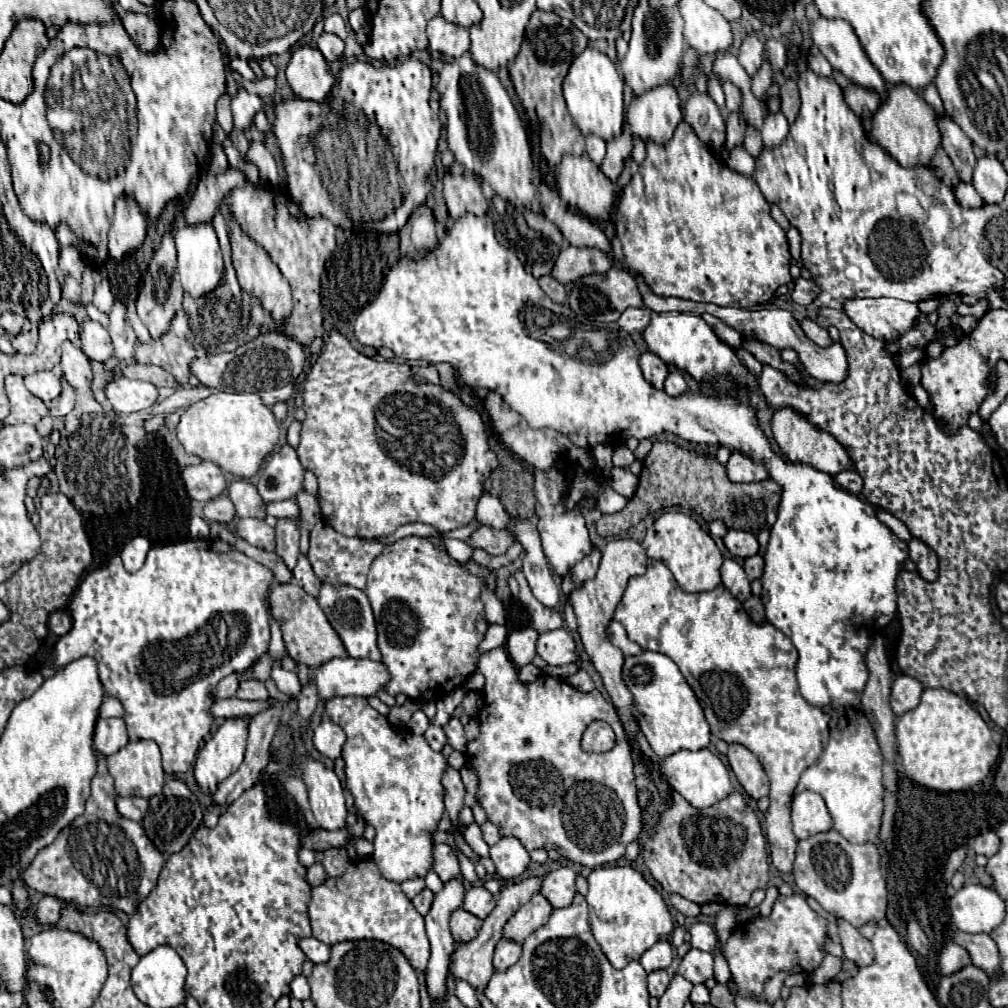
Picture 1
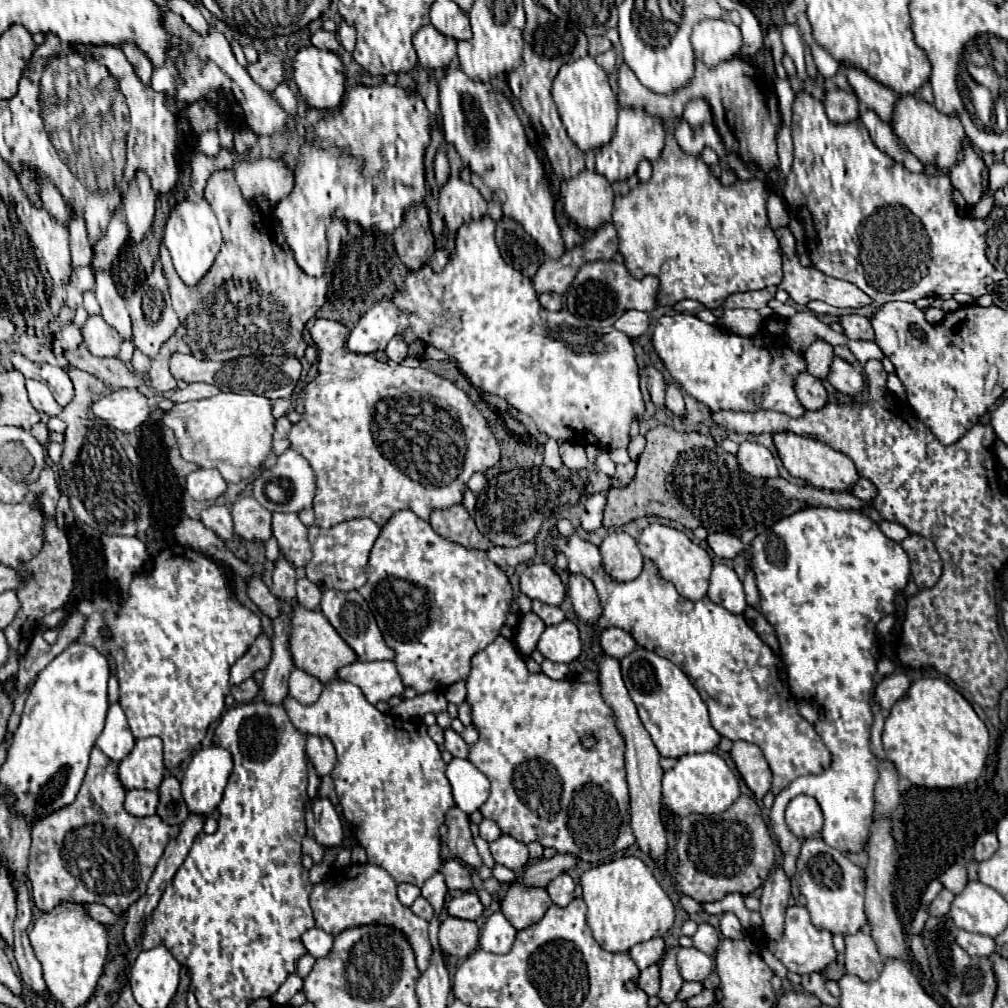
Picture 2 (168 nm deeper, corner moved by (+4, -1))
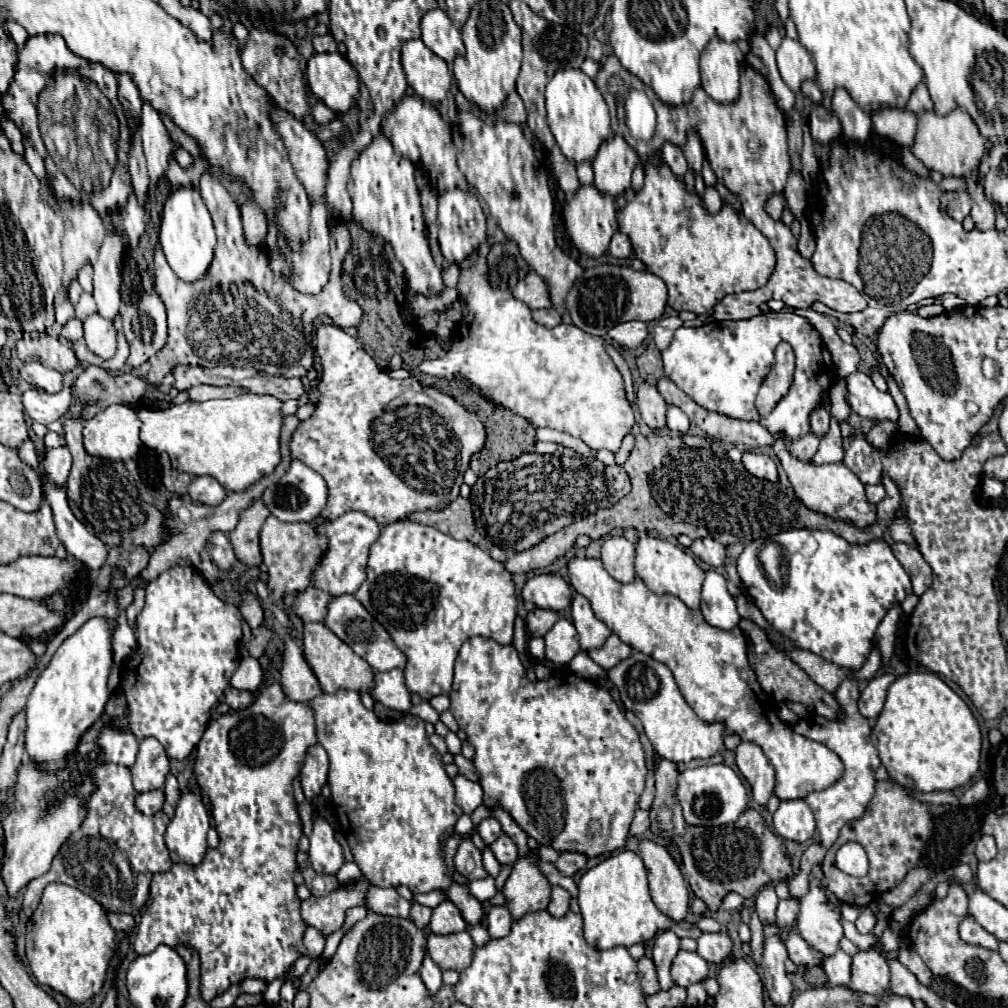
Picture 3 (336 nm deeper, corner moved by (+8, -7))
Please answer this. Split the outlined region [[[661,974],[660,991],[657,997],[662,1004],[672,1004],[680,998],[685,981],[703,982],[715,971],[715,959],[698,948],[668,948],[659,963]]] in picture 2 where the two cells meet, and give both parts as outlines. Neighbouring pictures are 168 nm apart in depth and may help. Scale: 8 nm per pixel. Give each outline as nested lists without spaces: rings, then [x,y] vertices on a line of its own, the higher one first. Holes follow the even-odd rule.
[[[668,948],[663,960],[659,963],[661,974],[660,991],[657,997],[662,1004],[672,1004],[674,1000],[680,998],[681,988],[685,980],[680,976],[677,967],[677,948]]]
[[[677,948],[677,967],[682,979],[690,982],[703,982],[715,971],[715,959],[698,948]]]

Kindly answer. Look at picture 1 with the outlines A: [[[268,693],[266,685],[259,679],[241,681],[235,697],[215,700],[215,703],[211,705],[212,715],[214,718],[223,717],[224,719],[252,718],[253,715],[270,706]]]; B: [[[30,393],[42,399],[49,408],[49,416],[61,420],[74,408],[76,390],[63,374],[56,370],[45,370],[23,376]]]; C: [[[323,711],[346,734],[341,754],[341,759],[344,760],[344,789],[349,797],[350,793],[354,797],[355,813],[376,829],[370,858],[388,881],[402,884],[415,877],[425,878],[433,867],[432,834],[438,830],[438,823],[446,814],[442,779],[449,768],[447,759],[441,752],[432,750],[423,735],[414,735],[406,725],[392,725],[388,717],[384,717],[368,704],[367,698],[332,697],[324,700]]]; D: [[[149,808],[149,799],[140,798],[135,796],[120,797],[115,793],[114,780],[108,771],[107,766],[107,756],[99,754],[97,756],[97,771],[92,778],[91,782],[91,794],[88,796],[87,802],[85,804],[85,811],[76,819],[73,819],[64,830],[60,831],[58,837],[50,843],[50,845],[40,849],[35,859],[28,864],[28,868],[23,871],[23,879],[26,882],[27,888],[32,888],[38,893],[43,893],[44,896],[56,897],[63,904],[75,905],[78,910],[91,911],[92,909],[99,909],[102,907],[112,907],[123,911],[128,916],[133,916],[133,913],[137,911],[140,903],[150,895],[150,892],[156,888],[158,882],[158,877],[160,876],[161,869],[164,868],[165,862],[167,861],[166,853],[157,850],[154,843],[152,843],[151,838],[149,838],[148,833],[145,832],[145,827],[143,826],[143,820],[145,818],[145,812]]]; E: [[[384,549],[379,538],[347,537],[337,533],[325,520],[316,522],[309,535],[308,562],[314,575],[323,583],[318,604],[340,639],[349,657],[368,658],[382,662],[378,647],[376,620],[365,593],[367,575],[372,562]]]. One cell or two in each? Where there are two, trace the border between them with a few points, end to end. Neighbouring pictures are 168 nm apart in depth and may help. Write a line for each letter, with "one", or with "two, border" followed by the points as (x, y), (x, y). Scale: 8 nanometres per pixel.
A: two, border (235, 697), (248, 700), (268, 700)
B: two, border (59, 373), (60, 393), (47, 404)
C: one
D: two, border (117, 796), (116, 809), (124, 817), (142, 822)
E: two, border (323, 584), (349, 584), (364, 590)

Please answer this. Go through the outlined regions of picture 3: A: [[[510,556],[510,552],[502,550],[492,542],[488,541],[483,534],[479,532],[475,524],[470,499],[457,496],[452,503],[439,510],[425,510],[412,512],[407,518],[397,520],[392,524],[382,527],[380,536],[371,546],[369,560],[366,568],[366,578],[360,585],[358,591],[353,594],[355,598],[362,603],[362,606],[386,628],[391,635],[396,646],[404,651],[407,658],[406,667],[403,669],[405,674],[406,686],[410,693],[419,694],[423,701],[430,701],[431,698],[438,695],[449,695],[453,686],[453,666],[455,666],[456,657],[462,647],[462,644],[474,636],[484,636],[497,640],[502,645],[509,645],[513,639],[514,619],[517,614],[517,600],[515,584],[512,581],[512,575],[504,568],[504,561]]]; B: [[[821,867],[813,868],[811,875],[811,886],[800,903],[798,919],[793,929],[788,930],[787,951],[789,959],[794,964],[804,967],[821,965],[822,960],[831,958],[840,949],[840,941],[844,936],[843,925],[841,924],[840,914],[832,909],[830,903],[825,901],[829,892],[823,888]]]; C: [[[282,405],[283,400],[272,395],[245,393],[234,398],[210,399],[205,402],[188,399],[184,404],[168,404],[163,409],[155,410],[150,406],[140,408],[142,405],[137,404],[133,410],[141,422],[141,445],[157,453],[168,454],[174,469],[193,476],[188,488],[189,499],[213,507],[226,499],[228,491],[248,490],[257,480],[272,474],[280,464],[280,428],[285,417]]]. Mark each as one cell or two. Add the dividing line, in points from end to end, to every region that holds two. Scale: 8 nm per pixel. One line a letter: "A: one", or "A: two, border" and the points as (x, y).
A: two, border (408, 517), (412, 521), (431, 525), (457, 539), (467, 539), (502, 563)
B: two, border (794, 927), (795, 931), (822, 959)
C: two, border (193, 477), (197, 475), (211, 475), (227, 491)

